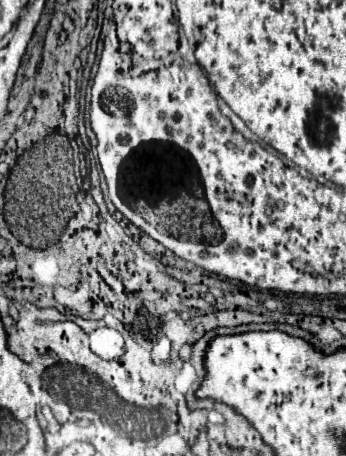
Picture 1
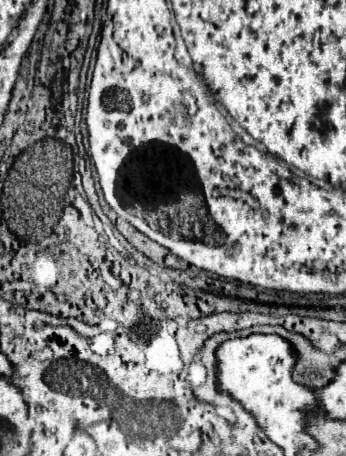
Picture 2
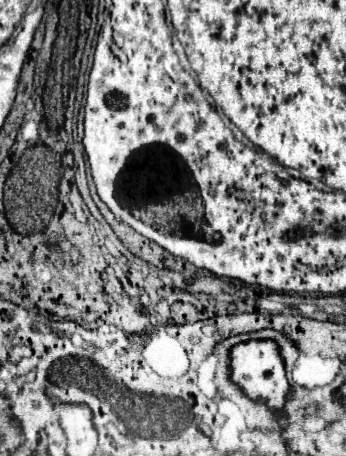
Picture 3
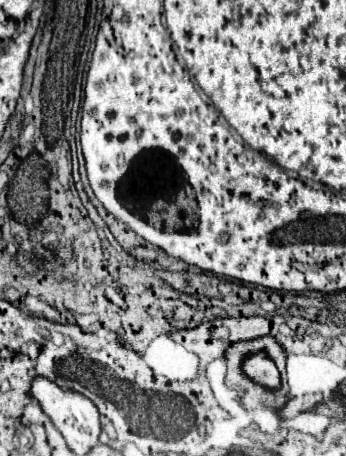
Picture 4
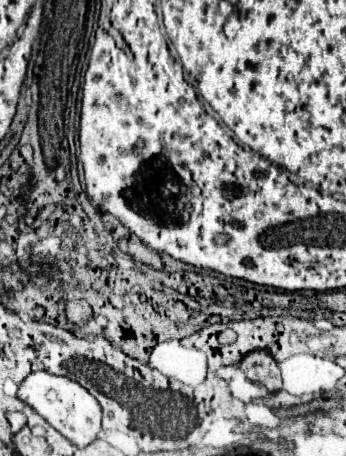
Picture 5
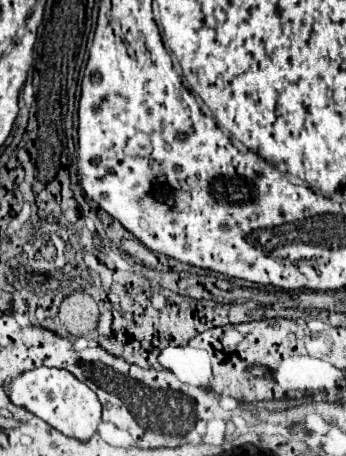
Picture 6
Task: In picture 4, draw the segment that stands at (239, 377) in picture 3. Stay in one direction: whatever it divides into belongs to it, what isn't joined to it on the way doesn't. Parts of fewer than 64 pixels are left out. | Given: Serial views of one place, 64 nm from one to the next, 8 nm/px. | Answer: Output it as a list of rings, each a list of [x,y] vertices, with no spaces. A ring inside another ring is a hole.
[[[254,352],[254,354],[248,354],[244,360],[242,360],[242,370],[244,374],[258,386],[264,386],[266,390],[278,390],[280,388],[280,372],[274,364],[274,360],[264,352]]]

